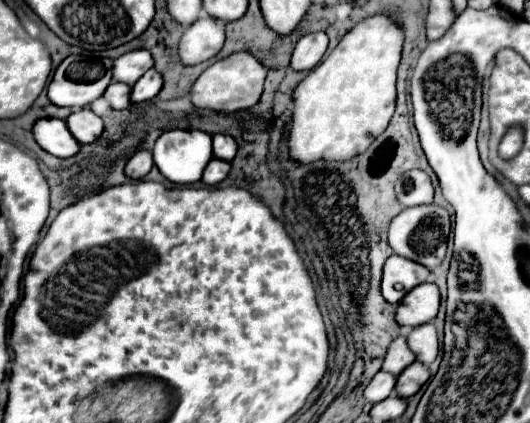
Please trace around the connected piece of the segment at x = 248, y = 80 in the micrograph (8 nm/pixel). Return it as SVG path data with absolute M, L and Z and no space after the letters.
M234 52L234 56L226 56L212 66L208 66L200 78L194 82L190 98L196 108L210 108L216 112L234 112L254 106L260 100L262 86L266 78L266 66L258 64L250 52Z

